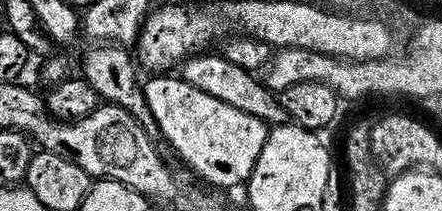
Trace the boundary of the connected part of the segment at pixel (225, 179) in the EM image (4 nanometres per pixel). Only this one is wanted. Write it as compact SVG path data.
M151 77L146 80L145 94L147 104L161 129L166 146L171 146L201 178L204 184L212 183L215 187L242 188L248 182L261 157L261 149L265 149L265 141L269 134L269 127L264 120L256 115L243 113L231 105L211 97L209 93L186 83L179 77Z

